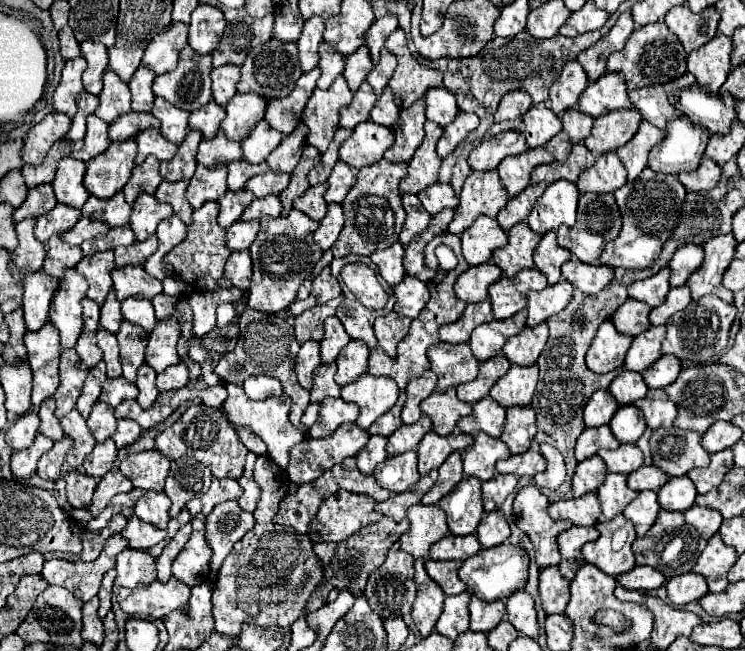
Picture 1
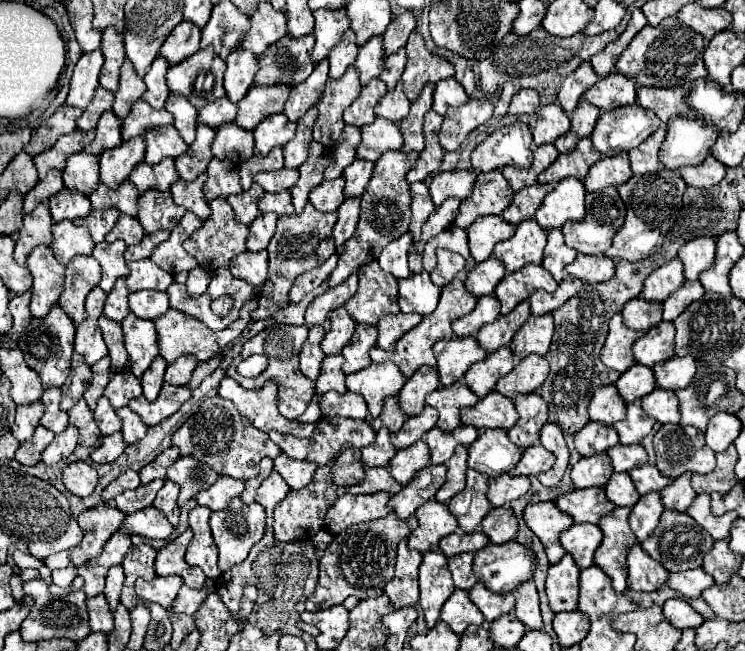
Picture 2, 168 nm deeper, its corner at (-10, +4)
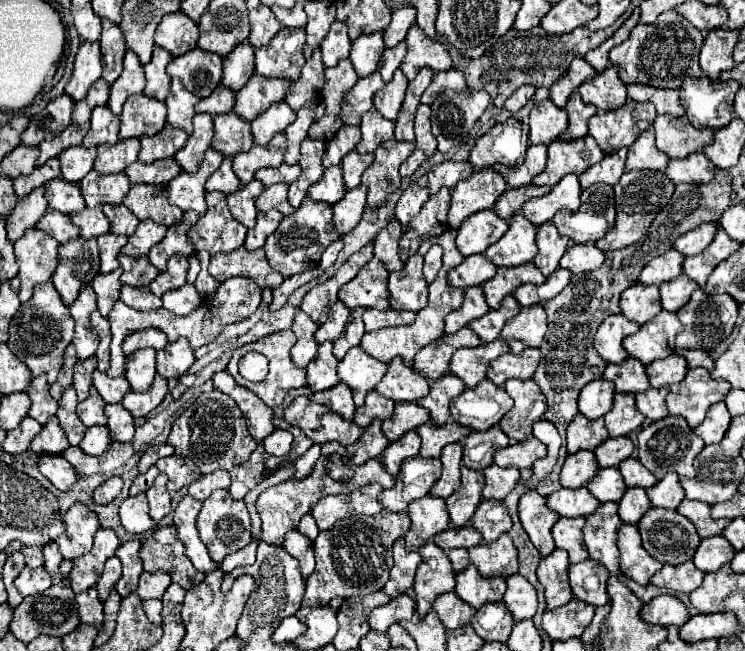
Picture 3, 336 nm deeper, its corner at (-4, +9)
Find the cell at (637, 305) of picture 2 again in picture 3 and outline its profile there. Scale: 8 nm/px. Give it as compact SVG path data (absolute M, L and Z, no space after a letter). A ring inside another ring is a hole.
M634 283L620 295L620 309L626 319L644 325L662 309L660 293L656 287Z

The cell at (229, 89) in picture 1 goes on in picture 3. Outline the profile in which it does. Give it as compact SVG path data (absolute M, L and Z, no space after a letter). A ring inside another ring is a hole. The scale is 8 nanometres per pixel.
M250 43L238 45L230 55L224 57L222 85L232 91L242 89L246 81L254 75L254 47Z

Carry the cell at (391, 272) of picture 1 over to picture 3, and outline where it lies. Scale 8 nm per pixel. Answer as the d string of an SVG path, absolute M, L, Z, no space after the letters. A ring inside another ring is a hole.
M396 219L388 221L388 227L382 229L374 239L374 255L384 263L388 271L400 271L404 263L398 257L398 241L402 237L402 227Z

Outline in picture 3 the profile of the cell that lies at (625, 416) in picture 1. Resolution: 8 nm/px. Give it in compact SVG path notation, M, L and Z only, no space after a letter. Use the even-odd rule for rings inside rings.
M614 395L614 405L604 415L604 421L606 429L610 431L610 437L622 437L638 429L644 417L634 405L634 395Z

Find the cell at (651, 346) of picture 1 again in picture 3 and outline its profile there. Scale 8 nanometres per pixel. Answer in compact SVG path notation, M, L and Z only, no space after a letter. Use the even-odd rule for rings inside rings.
M662 309L652 321L644 323L638 333L624 339L624 349L630 357L648 365L674 353L674 337L680 329L682 325L676 313Z

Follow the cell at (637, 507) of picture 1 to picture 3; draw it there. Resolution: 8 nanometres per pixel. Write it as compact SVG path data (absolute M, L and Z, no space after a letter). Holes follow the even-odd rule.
M632 487L624 493L624 497L620 499L620 509L618 509L618 515L624 523L630 523L630 525L636 525L644 513L650 509L650 501L648 501L648 495L642 487Z

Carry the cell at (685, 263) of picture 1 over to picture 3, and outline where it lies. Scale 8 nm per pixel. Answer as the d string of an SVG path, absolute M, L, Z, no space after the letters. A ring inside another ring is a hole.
M702 223L696 229L678 237L674 243L674 249L678 249L678 253L682 253L684 257L698 255L714 241L714 235L716 235L716 225L714 223Z

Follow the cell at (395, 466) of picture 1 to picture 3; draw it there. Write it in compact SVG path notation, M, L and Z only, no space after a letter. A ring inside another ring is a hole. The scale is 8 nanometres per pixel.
M410 431L410 433L406 433L406 437L390 443L390 445L386 447L386 451L382 453L380 461L382 461L384 469L386 469L392 477L396 477L398 471L400 471L402 461L404 461L404 459L410 459L410 457L416 457L418 451L420 451L420 437L418 437L416 431Z

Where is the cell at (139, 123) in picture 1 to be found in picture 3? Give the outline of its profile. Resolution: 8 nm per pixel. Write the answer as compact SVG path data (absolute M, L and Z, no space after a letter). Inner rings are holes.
M130 95L120 115L120 139L156 135L166 123L166 105L146 95Z

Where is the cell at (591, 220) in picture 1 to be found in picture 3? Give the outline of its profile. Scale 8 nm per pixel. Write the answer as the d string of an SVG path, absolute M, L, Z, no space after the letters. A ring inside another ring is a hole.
M594 183L590 185L588 189L582 191L582 205L578 211L570 213L570 211L558 211L552 219L552 223L556 225L556 229L572 239L574 243L596 243L598 239L602 239L612 227L614 227L614 191L610 185L604 185L604 183Z

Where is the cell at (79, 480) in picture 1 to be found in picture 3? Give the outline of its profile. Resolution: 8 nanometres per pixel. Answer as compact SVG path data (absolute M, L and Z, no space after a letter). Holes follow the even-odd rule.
M44 455L40 459L40 471L42 475L46 475L46 479L52 481L52 485L60 491L66 491L74 485L74 481L78 481L78 473L76 469L62 457L56 455Z

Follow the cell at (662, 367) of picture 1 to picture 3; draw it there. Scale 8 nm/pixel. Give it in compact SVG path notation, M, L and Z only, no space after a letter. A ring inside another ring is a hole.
M672 353L666 359L658 359L654 363L650 363L646 367L648 379L652 387L666 387L672 383L680 383L684 379L684 375L688 373L688 365L686 359Z

